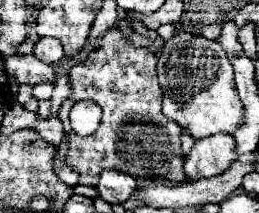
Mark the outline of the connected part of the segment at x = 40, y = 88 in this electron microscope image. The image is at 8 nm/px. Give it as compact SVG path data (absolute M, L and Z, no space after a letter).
M47 80L47 82L41 82L33 88L33 96L37 100L45 100L45 98L51 98L51 92L53 92L53 82Z

